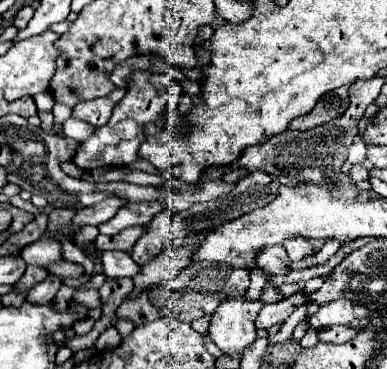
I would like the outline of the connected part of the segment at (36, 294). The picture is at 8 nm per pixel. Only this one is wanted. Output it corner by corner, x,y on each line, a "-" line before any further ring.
49,276
47,280
35,284
35,286
27,292
25,300
27,300
29,304
47,304
47,302
51,302
51,300
55,298
55,294
57,294
59,288
61,288
61,280
55,278
55,276

